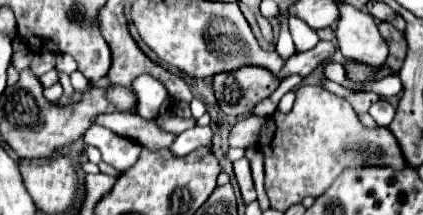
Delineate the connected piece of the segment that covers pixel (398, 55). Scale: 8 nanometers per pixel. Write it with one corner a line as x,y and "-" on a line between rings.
380,22
380,34
384,36
384,40
390,46
390,56
386,60
386,66
400,70
400,66
404,64
404,58
406,58
406,38
404,38
404,34
388,22

